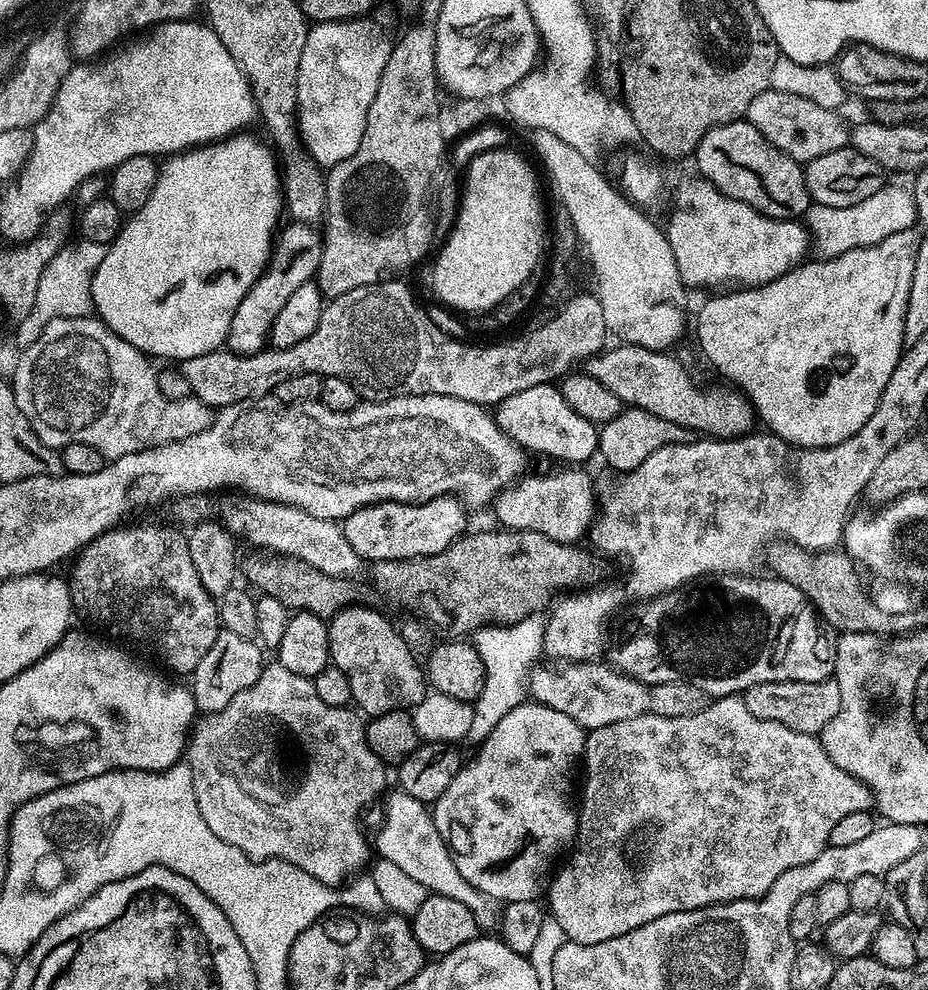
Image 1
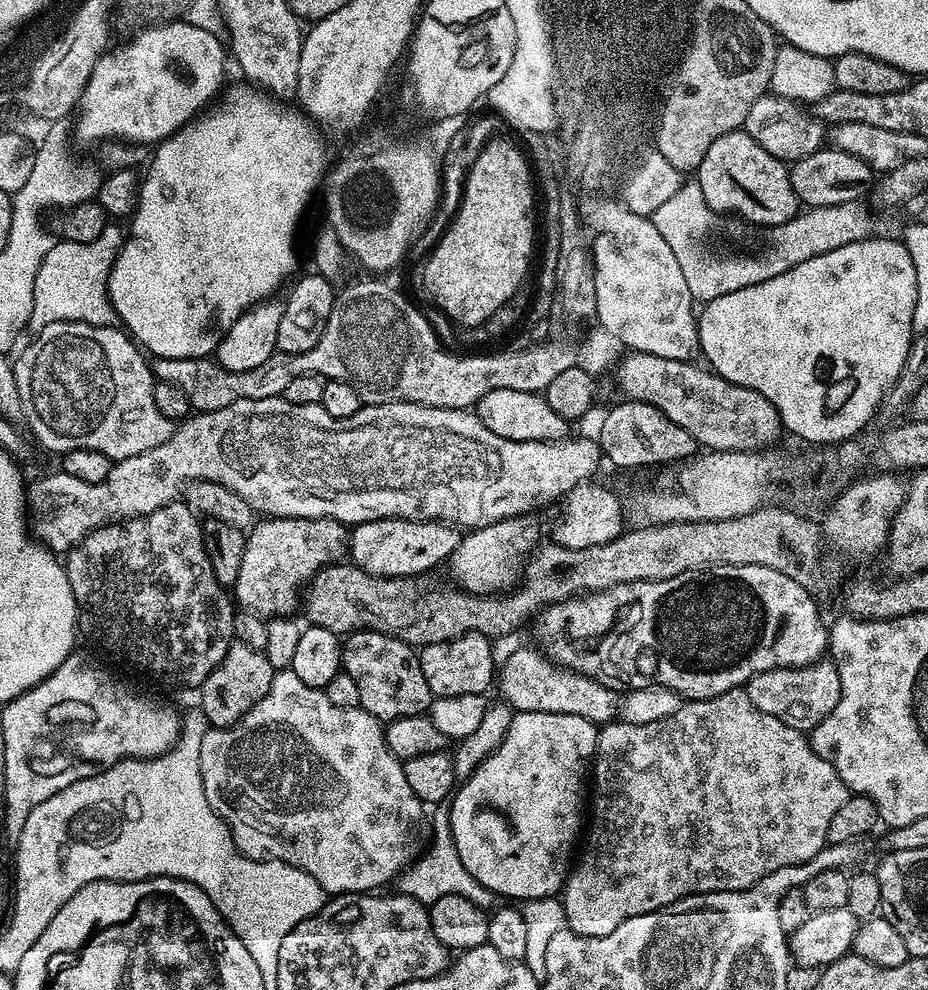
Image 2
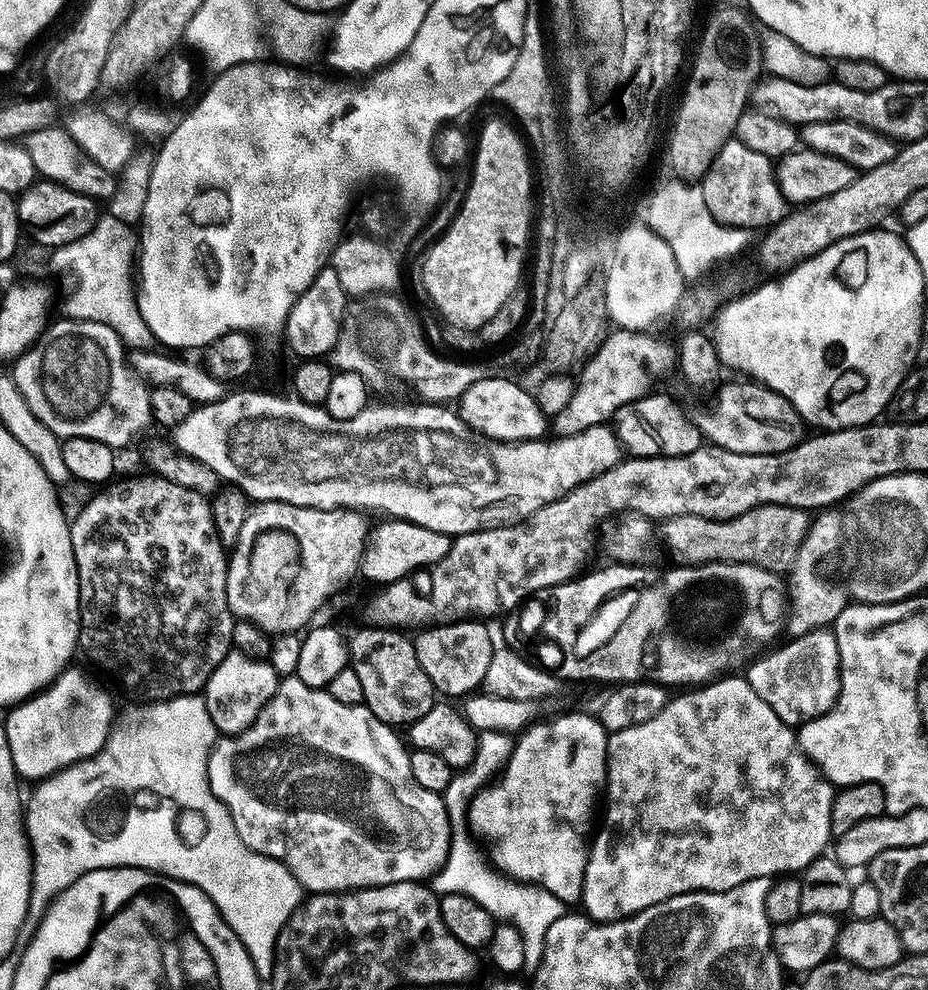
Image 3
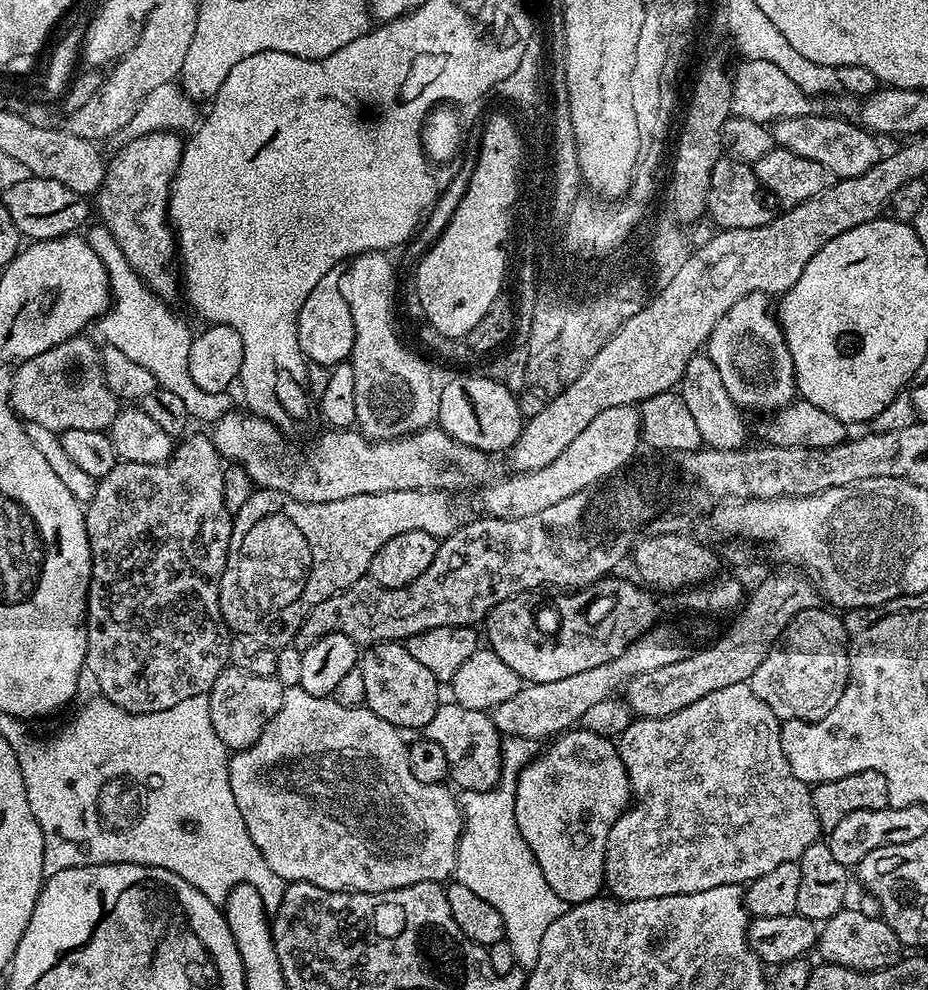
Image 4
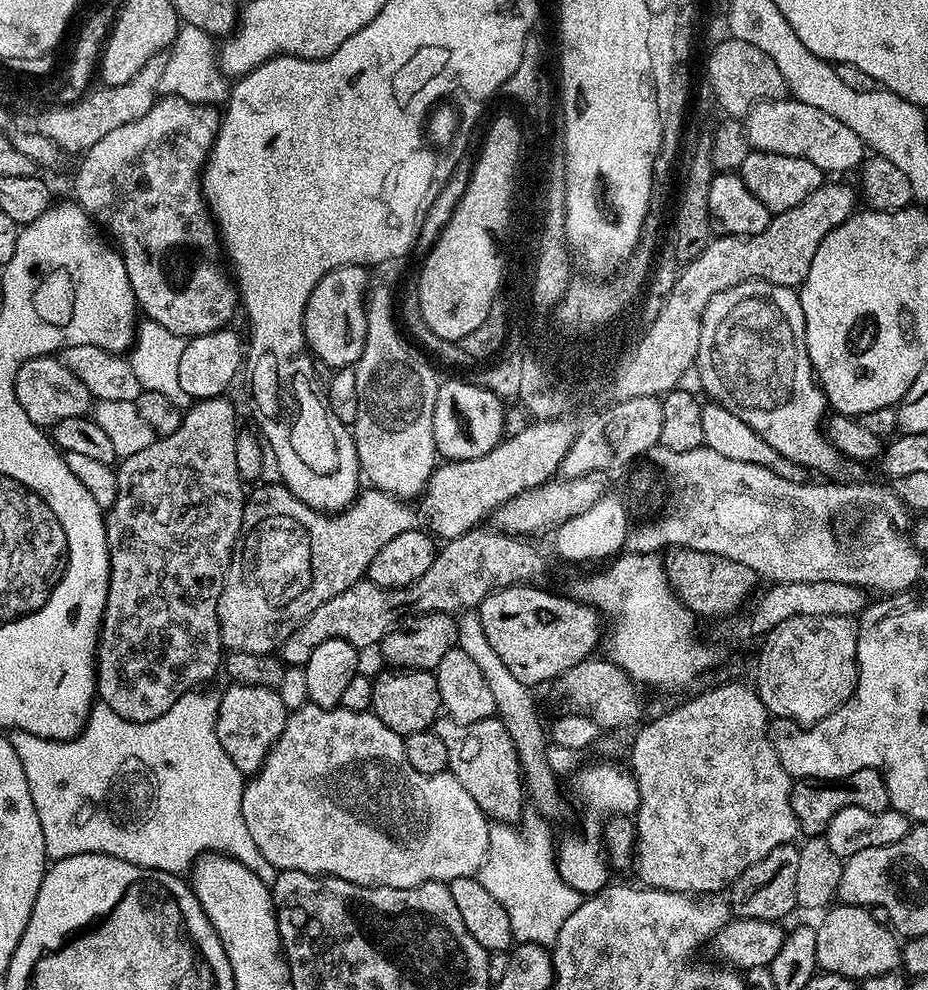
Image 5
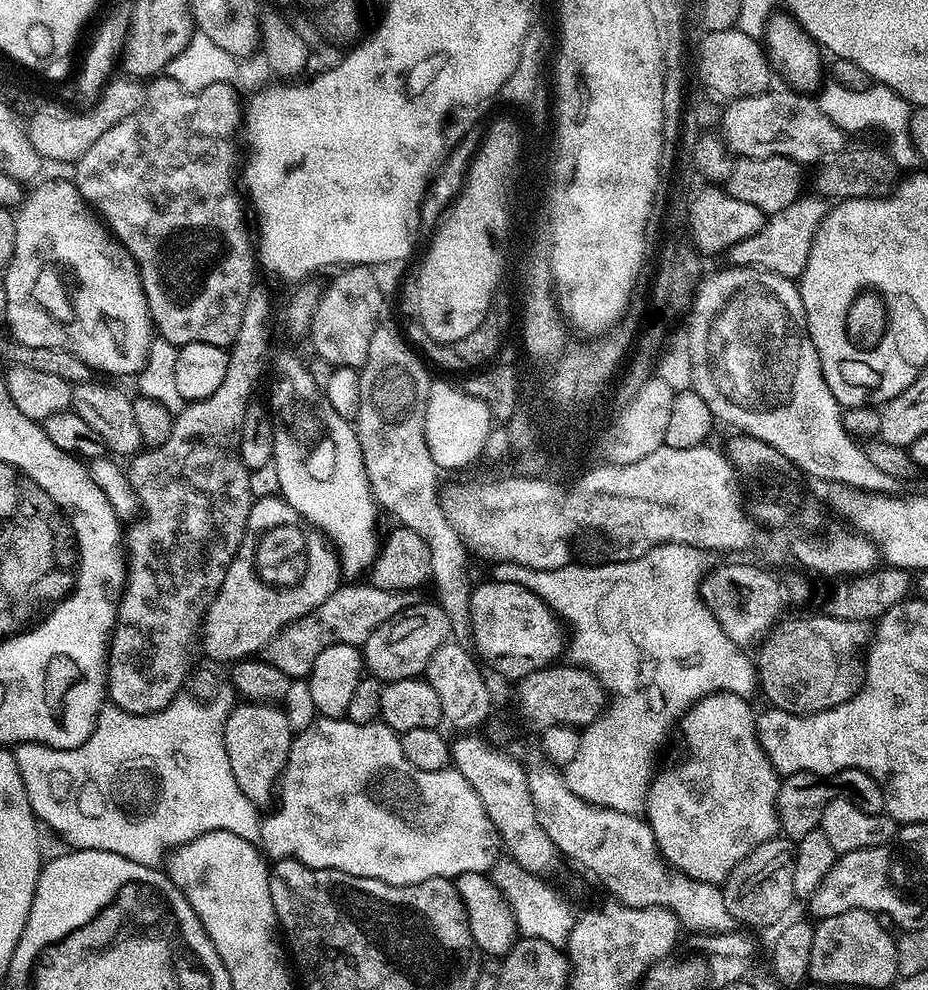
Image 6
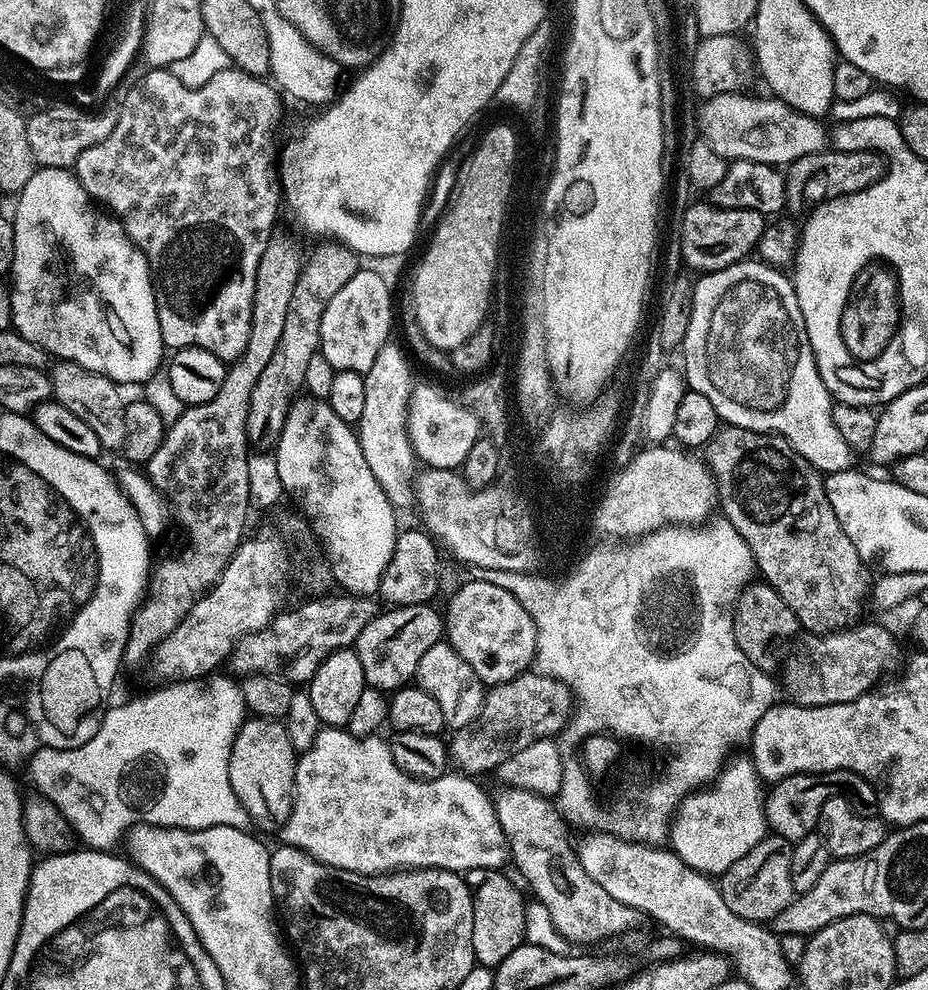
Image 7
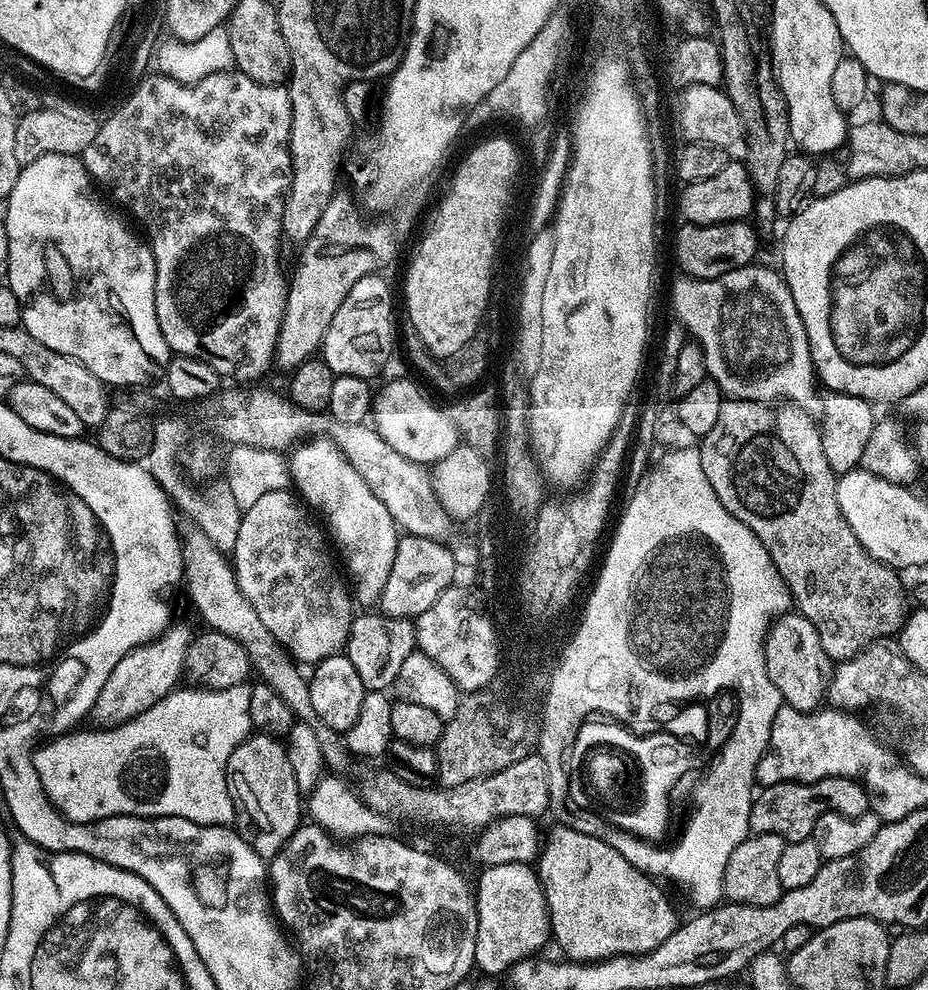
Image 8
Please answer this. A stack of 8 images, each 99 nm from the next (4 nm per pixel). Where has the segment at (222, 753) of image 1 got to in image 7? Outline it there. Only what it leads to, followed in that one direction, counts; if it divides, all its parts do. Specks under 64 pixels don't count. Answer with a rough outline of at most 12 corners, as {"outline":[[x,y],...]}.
{"outline":[[321,727],[278,833],[367,876],[503,869],[471,775],[408,776]]}

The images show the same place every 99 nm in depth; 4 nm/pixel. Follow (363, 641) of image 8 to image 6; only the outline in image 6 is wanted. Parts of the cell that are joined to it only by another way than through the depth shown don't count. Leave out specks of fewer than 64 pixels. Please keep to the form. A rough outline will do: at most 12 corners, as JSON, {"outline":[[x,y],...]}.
{"outline":[[414,603],[362,645],[381,682],[423,677],[449,643],[439,604]]}

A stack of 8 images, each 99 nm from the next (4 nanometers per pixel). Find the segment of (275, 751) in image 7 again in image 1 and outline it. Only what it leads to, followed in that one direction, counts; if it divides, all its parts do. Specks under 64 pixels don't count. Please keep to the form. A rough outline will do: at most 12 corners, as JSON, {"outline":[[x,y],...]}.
{"outline":[[221,630],[190,674],[197,709],[226,710],[258,682],[256,640]]}

